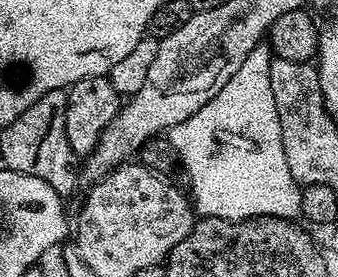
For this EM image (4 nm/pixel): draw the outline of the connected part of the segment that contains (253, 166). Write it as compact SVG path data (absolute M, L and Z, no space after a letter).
M260 44L240 64L236 76L188 120L168 131L170 146L178 153L190 177L189 197L199 215L244 222L252 218L289 218L301 215L302 186L288 172L276 96L272 96L269 45Z

